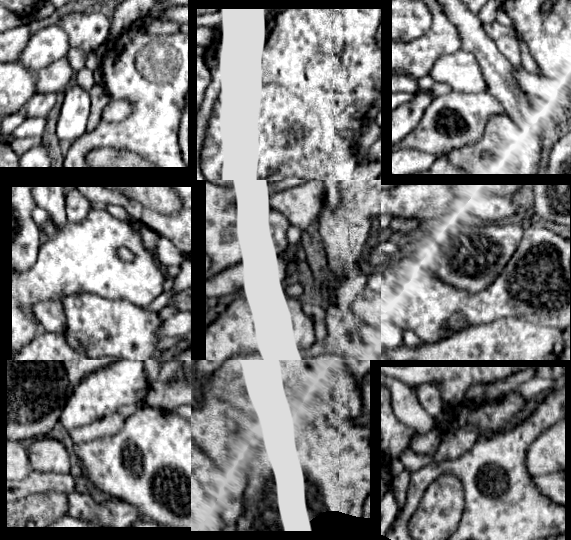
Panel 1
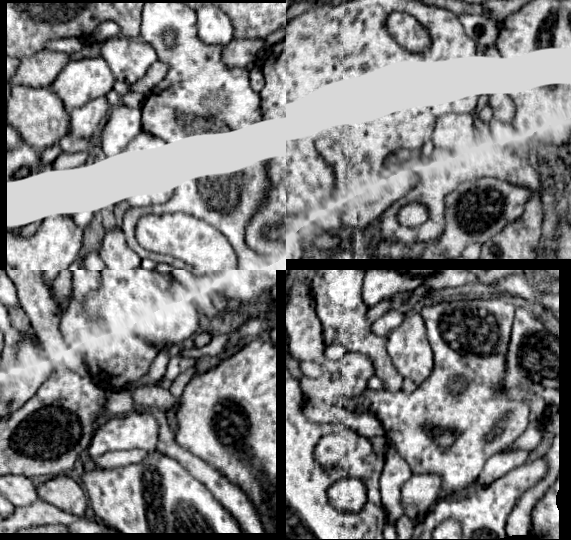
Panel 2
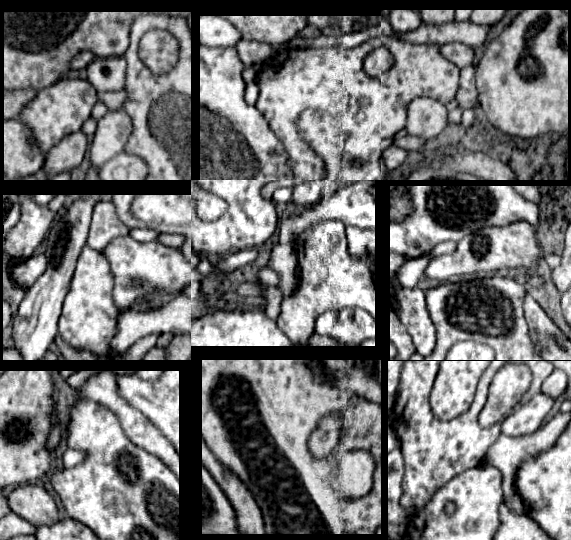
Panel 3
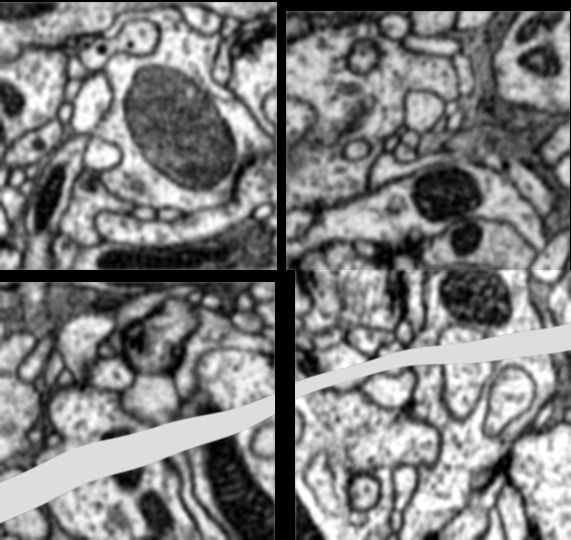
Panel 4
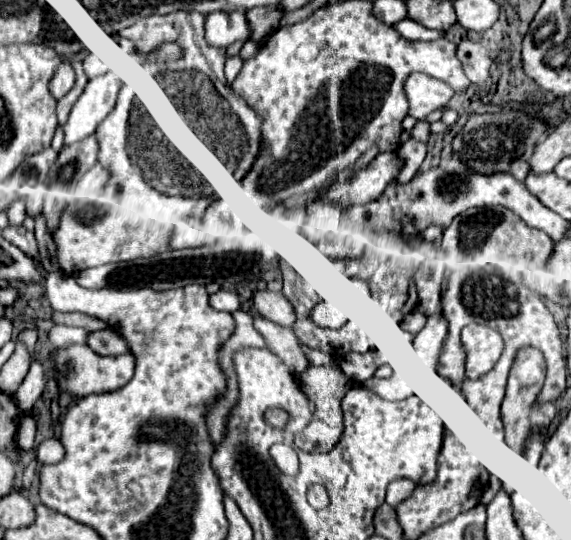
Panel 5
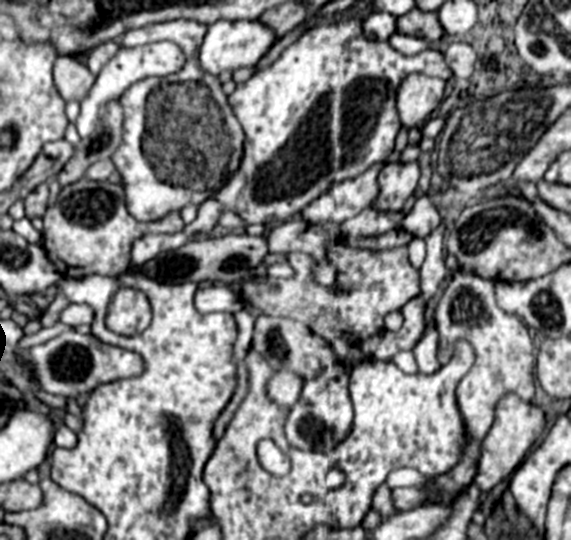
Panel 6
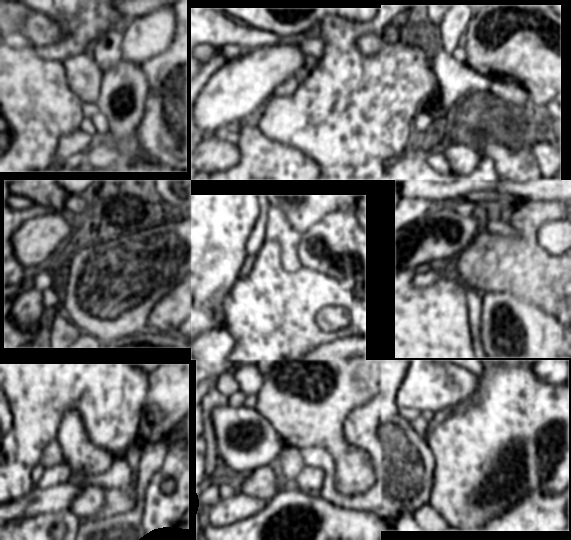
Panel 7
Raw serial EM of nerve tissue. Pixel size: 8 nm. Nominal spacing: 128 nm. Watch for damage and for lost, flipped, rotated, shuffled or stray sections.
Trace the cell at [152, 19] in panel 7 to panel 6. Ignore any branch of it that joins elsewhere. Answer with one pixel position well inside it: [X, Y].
[133, 64]

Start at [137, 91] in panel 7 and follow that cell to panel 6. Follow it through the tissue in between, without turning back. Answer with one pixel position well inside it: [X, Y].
[107, 137]

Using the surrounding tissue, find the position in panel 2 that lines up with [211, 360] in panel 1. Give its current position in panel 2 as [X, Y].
[258, 411]

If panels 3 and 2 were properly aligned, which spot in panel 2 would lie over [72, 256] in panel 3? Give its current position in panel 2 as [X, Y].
[72, 273]

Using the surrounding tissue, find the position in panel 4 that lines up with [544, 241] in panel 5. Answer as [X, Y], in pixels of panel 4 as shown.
[539, 250]

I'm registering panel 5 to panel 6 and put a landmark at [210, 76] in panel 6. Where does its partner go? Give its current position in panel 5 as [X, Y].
[211, 68]

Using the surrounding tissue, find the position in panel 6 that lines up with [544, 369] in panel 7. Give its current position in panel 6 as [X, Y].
[359, 35]

